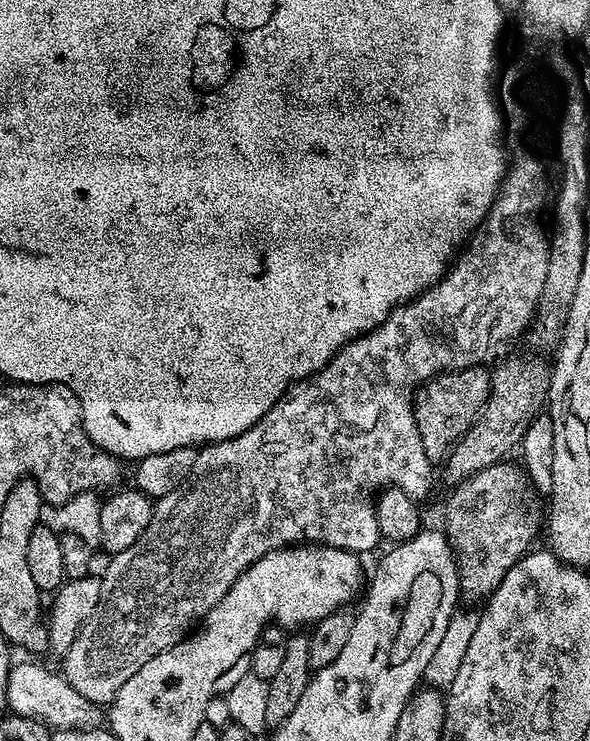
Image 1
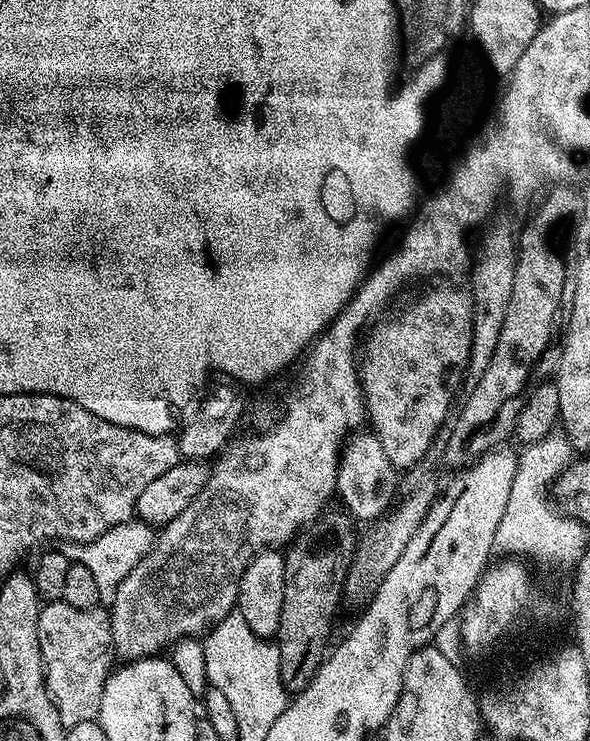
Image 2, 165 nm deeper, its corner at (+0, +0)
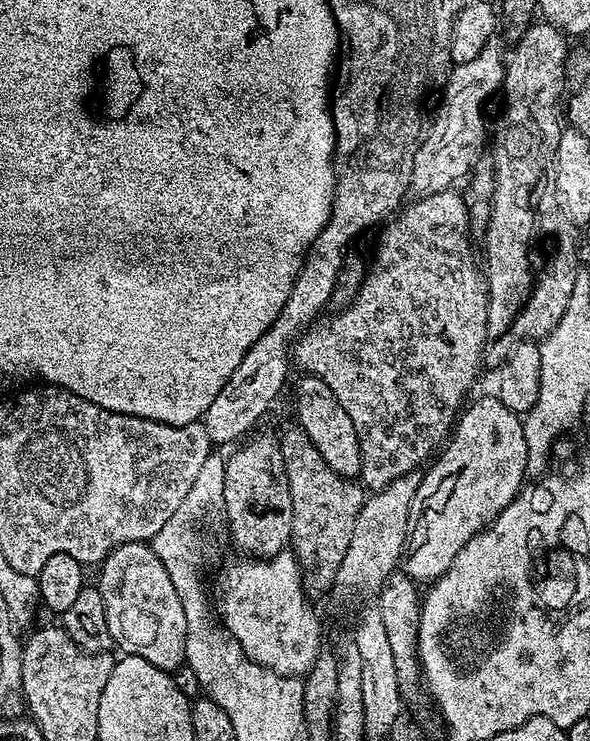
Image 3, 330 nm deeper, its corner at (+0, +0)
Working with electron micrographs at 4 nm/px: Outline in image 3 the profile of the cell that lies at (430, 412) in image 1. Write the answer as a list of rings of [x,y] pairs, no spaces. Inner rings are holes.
[[[449,190],[431,193],[417,199],[410,206],[413,208],[408,210],[406,208],[403,211],[404,217],[381,238],[380,249],[376,252],[376,261],[370,264],[363,283],[345,307],[349,308],[345,312],[338,313],[337,316],[330,317],[325,324],[313,323],[310,328],[302,331],[295,343],[291,345],[291,359],[295,367],[297,369],[300,367],[301,373],[322,378],[330,386],[330,390],[338,394],[338,402],[346,406],[346,414],[350,414],[350,422],[354,422],[354,430],[358,434],[362,454],[359,479],[363,487],[368,490],[385,488],[390,482],[394,482],[394,478],[402,478],[402,474],[417,471],[421,467],[419,464],[428,455],[431,457],[449,439],[458,419],[458,413],[465,403],[464,395],[471,390],[472,383],[476,380],[476,371],[480,368],[480,355],[484,352],[484,343],[489,343],[490,340],[487,332],[489,286],[481,265],[479,263],[476,265],[476,256],[472,253],[471,242],[468,241],[468,204],[456,192],[458,191]]]

